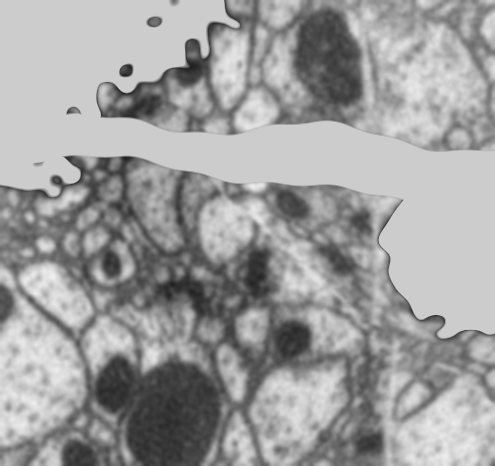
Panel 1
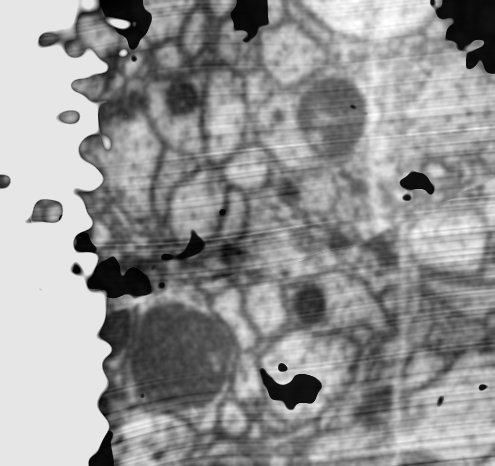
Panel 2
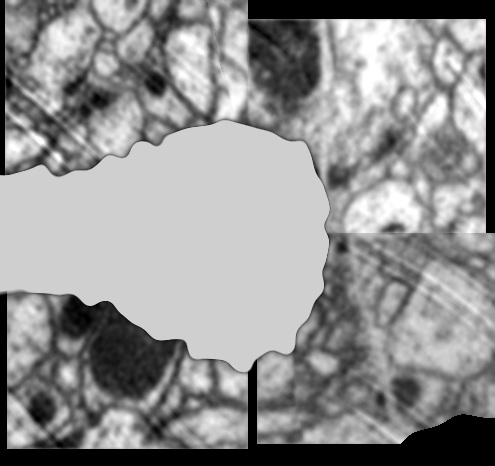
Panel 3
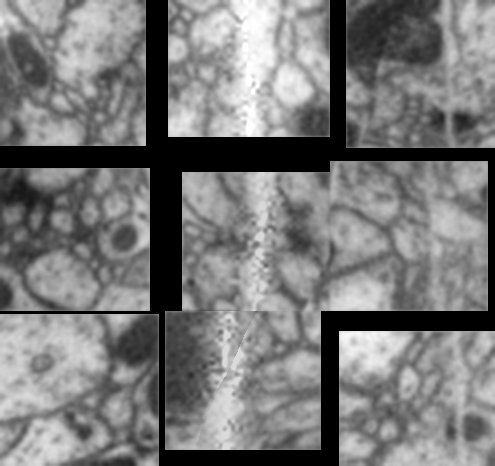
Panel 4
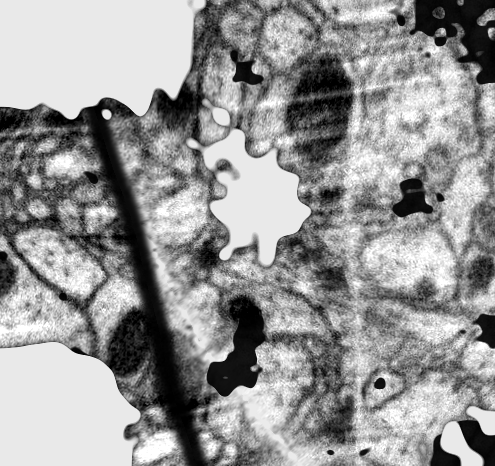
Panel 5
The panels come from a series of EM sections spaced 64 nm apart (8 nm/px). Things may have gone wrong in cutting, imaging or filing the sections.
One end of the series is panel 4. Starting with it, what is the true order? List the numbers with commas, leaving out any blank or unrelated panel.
4, 3, 1, 5, 2

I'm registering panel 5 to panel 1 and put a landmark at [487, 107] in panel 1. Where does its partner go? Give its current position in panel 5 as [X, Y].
[469, 121]

